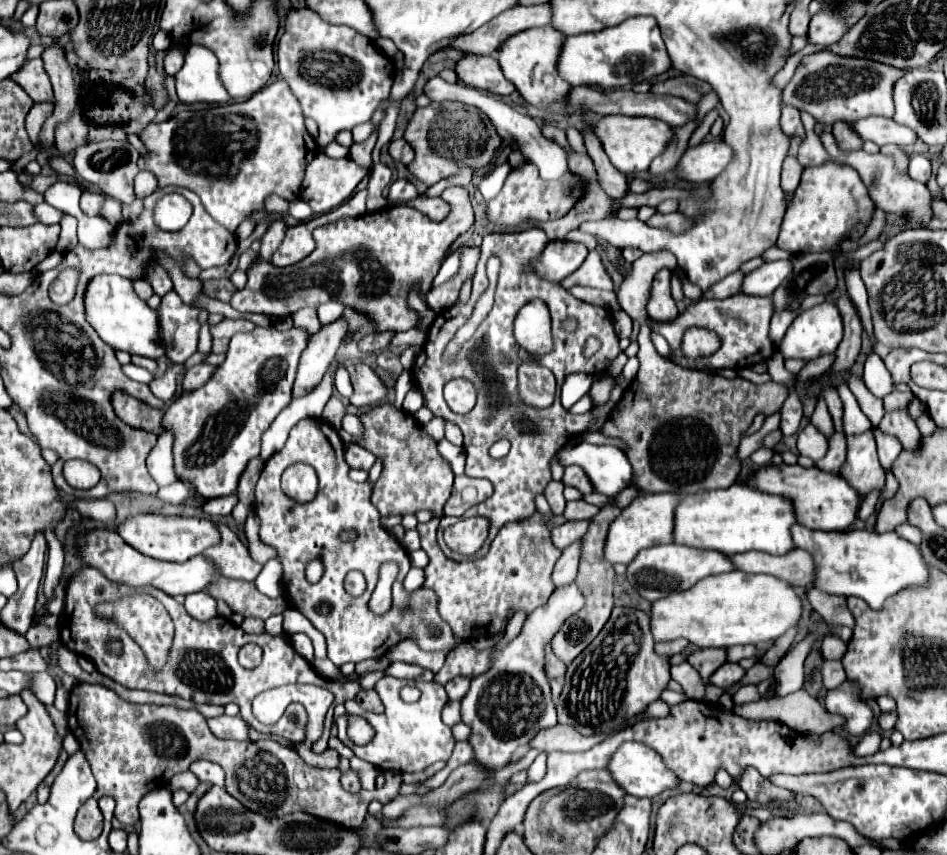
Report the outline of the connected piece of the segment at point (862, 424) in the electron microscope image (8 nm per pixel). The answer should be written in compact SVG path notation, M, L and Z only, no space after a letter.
M841 382L837 386L837 392L839 392L839 398L843 402L843 432L845 434L861 434L861 432L869 430L869 420L861 412L849 386L845 382Z

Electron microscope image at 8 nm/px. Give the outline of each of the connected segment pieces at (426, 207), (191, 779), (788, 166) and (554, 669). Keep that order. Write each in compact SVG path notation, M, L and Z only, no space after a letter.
M421 194L421 196L417 196L417 198L409 200L409 202L403 202L403 204L411 206L415 210L421 210L423 214L427 214L433 220L443 220L447 216L447 212L449 212L449 206L441 198L429 198L427 194Z
M181 772L181 774L177 774L177 776L173 776L173 780L169 782L169 790L177 790L177 788L183 788L183 790L187 790L187 792L193 792L195 788L197 788L197 784L199 784L199 780L191 774L191 772Z
M787 155L781 173L781 187L784 192L789 193L796 190L801 180L801 172L803 168L799 166L797 158Z
M547 644L547 648L545 648L545 674L547 674L547 678L549 680L563 680L565 668L567 668L567 664L563 660L559 660L553 654L551 644Z

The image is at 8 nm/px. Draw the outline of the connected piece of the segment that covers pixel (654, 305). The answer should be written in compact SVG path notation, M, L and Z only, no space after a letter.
M663 268L657 272L651 286L647 312L649 312L649 318L655 322L671 322L679 316L675 300L671 298L671 292L669 292L669 278L671 278L671 270Z

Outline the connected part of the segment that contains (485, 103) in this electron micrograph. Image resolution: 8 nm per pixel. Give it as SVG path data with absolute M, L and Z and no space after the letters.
M435 76L431 78L427 84L425 84L425 94L433 100L433 102L445 102L445 100L457 100L457 102L463 102L467 106L473 106L477 108L479 112L483 112L491 124L497 128L497 134L507 140L507 142L513 142L515 148L521 148L525 154L525 160L531 162L531 164L537 164L539 172L541 172L541 178L543 180L557 180L565 174L567 170L567 152L557 144L557 142L551 142L547 140L539 126L535 124L535 120L531 116L525 116L525 114L519 114L517 110L513 110L509 104L501 102L501 100L495 100L493 96L485 94L483 90L477 90L477 88L471 88L463 82L457 82L457 84L449 84L445 82L441 76Z

